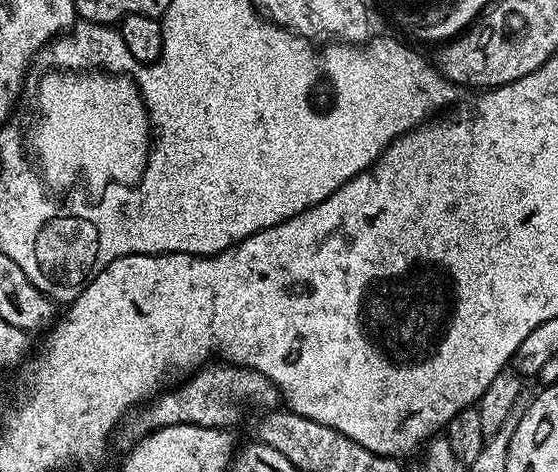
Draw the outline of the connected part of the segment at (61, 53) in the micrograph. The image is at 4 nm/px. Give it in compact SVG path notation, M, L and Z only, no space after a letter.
M78 20L69 31L57 36L52 42L46 43L35 54L30 62L29 71L35 77L49 71L101 71L101 73L83 73L83 77L79 77L79 79L125 79L125 83L129 83L129 87L133 87L133 91L137 91L137 99L141 99L141 111L145 111L145 140L140 145L145 146L146 157L145 163L141 163L141 171L137 171L137 173L145 173L145 176L148 177L150 162L157 156L157 143L161 139L161 125L158 119L153 119L153 107L149 107L149 94L143 85L143 77L155 73L155 65L136 61L127 45L124 44L120 30L108 24Z

